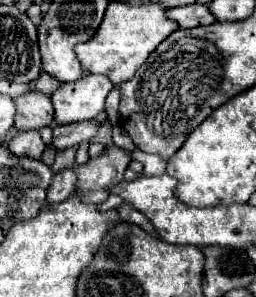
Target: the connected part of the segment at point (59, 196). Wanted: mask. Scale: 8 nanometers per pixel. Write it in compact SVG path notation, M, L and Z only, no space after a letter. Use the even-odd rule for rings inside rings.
M64 168L62 172L54 174L52 184L48 188L46 202L56 204L56 202L62 202L62 200L70 198L76 192L76 182L78 182L78 178L76 178L74 168Z

